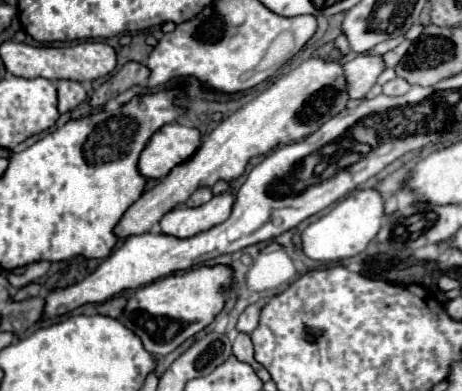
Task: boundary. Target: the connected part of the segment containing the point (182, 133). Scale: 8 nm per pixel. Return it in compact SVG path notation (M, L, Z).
M181 123L163 125L139 157L139 171L147 179L163 179L179 161L187 161L201 145L201 133Z

